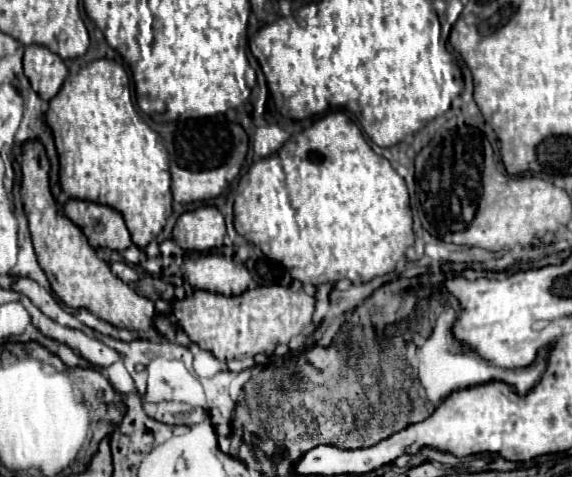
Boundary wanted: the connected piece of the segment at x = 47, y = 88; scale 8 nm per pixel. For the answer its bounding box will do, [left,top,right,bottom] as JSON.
[23,45,69,101]

